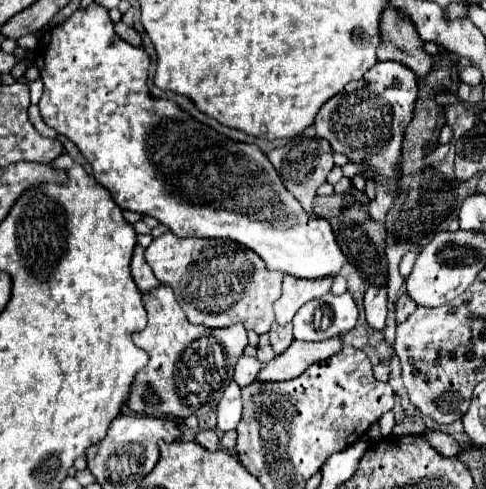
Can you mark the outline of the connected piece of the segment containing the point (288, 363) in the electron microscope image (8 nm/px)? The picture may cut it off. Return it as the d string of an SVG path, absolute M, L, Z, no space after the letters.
M328 338L322 342L294 340L290 348L286 348L280 356L270 360L262 368L258 380L292 380L300 376L308 366L332 358L334 354L338 354L338 350L342 350L340 338Z

